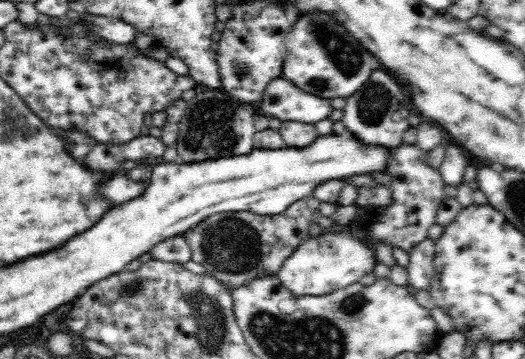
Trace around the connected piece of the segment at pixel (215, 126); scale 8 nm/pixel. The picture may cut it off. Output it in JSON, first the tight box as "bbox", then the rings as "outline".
{"bbox":[174,88,256,162],"outline":[[[198,88],[196,96],[186,102],[186,112],[180,120],[178,140],[174,142],[176,154],[180,162],[206,162],[230,156],[244,156],[256,150],[254,146],[254,114],[240,102],[238,98],[230,96],[226,90],[202,90]]]}

